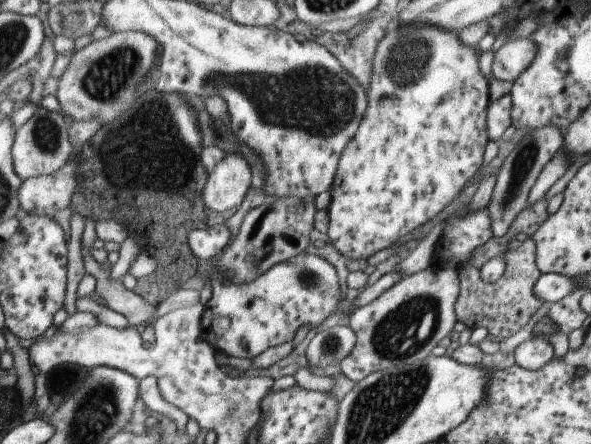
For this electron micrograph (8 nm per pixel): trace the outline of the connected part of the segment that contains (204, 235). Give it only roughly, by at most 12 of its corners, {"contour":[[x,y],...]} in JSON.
{"contour":[[225,224],[189,234],[194,263],[219,256],[231,243]]}

